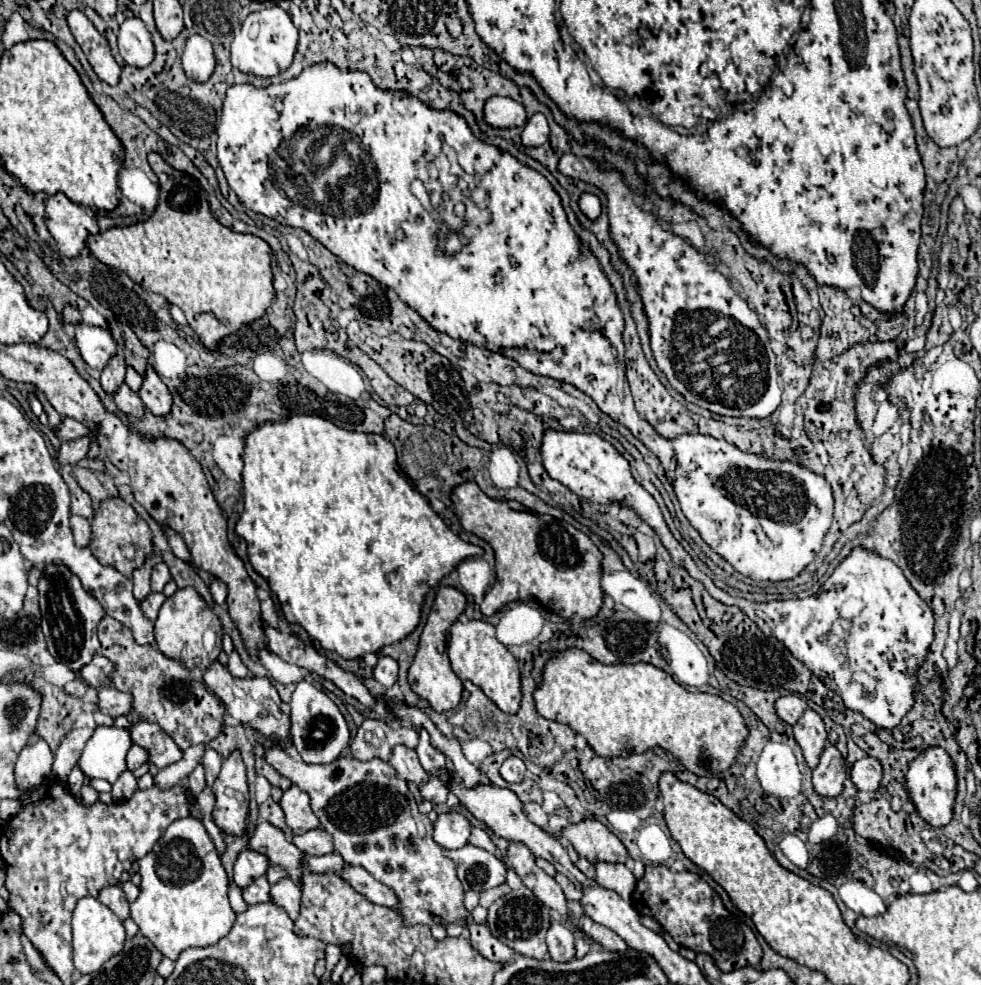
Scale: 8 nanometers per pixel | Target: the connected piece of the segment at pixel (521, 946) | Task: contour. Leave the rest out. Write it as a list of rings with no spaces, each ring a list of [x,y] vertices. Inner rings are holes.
[[[522,886],[520,890],[510,890],[506,896],[498,898],[488,908],[486,924],[490,926],[492,934],[500,942],[508,944],[510,948],[520,952],[522,956],[542,960],[544,954],[548,952],[546,932],[548,932],[548,924],[552,924],[552,914],[550,914],[550,908],[544,908],[544,904],[540,904],[540,900],[536,900],[534,892],[528,890],[526,886]]]

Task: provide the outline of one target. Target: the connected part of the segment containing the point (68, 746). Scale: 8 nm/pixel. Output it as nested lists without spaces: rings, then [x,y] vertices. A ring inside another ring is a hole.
[[[72,728],[72,732],[62,740],[58,750],[54,752],[54,766],[52,766],[52,778],[66,782],[66,776],[76,766],[80,752],[84,750],[84,744],[92,736],[92,728]]]

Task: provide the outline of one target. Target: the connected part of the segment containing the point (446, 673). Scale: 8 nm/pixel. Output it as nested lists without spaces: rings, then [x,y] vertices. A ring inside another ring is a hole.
[[[440,586],[438,588],[432,610],[428,614],[426,628],[422,630],[422,636],[420,636],[418,652],[416,652],[416,656],[412,660],[412,666],[408,670],[410,688],[418,696],[428,700],[430,706],[436,712],[456,708],[458,702],[460,702],[460,696],[462,696],[462,682],[450,668],[450,660],[448,660],[448,654],[446,654],[446,644],[448,644],[448,630],[450,630],[452,622],[464,612],[464,606],[466,606],[466,598],[460,590],[456,590],[452,586]]]

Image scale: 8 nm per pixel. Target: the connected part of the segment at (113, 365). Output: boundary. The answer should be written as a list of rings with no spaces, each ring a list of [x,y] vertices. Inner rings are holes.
[[[116,352],[116,356],[112,356],[108,366],[102,370],[102,378],[100,378],[102,388],[108,394],[114,394],[118,390],[118,386],[124,382],[124,374],[126,374],[124,356],[122,356],[122,352]]]

